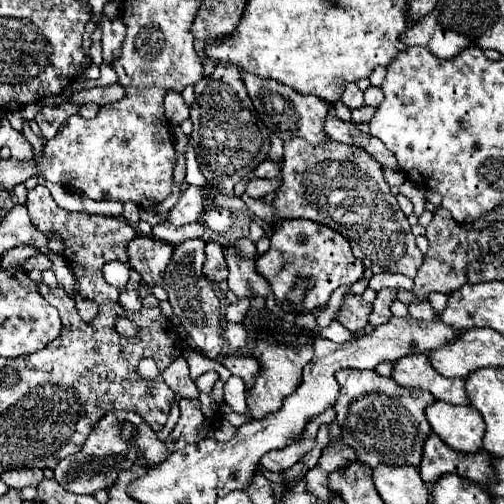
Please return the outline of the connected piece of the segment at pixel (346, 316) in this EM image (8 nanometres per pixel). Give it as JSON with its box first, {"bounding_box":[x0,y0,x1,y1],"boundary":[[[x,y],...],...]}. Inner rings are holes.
{"bounding_box":[337,293,373,331],"boundary":[[[347,293],[337,313],[337,321],[349,331],[361,331],[369,323],[371,311],[373,311],[373,303],[367,303],[361,295]]]}

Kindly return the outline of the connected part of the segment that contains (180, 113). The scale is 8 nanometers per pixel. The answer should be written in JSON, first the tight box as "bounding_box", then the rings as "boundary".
{"bounding_box":[165,91,189,125],"boundary":[[[169,91],[165,97],[165,117],[171,125],[179,125],[181,121],[189,119],[189,107],[185,105],[183,97],[175,91]]]}

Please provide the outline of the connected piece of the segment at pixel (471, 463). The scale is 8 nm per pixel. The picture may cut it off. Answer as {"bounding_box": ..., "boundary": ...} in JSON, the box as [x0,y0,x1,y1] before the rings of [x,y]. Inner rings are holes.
{"bounding_box":[421,435,495,487],"boundary":[[[429,435],[427,443],[423,445],[423,459],[421,459],[421,479],[425,483],[437,481],[441,475],[457,473],[461,477],[467,477],[469,481],[489,487],[495,485],[495,469],[491,467],[493,459],[485,451],[477,451],[471,455],[463,455],[455,449],[449,449],[439,435]]]}

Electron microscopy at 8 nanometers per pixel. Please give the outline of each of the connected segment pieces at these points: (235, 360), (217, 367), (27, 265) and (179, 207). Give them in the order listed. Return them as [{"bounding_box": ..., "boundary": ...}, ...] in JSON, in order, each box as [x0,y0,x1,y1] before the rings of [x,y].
[{"bounding_box":[221,355,259,389],"boundary":[[[223,355],[221,363],[237,377],[241,377],[247,385],[247,389],[255,383],[257,375],[259,375],[259,363],[253,357],[235,357],[235,355]]]},{"bounding_box":[187,353,231,381],"boundary":[[[187,353],[189,357],[187,357],[187,363],[189,363],[189,375],[191,375],[191,379],[193,381],[197,381],[197,377],[201,375],[201,373],[205,373],[205,371],[217,371],[219,373],[219,377],[221,379],[229,379],[231,377],[231,373],[219,363],[219,361],[211,361],[211,359],[207,359],[207,357],[201,357],[199,353],[195,355],[195,353]]]},{"bounding_box":[21,255,51,271],"boundary":[[[35,255],[35,257],[31,257],[31,259],[25,259],[25,261],[21,263],[21,269],[23,269],[23,271],[31,271],[31,269],[45,271],[45,269],[51,269],[51,261],[49,261],[47,257],[43,257],[43,255]]]},{"bounding_box":[167,185,207,227],"boundary":[[[189,185],[189,189],[183,191],[179,203],[169,211],[167,221],[173,223],[175,227],[199,221],[201,215],[205,213],[205,203],[203,203],[205,199],[207,199],[207,195],[205,195],[203,187]]]}]

